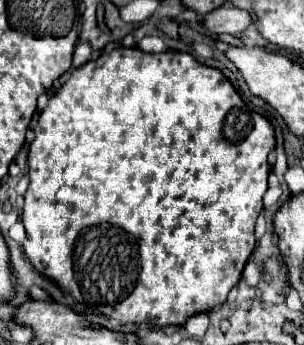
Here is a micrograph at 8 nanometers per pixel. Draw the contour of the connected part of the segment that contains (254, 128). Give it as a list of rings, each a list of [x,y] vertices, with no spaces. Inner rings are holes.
[[[118,45],[112,51],[102,51],[96,59],[70,73],[68,81],[50,97],[48,107],[40,113],[34,135],[28,155],[30,187],[24,195],[22,223],[26,227],[26,239],[22,247],[36,271],[56,281],[66,293],[72,293],[78,303],[100,307],[106,317],[120,323],[150,321],[152,327],[184,325],[190,315],[220,307],[228,299],[230,289],[240,281],[244,265],[256,247],[254,227],[264,209],[262,199],[268,191],[266,181],[270,173],[268,155],[276,145],[276,135],[274,125],[260,113],[250,111],[232,83],[218,69],[200,65],[190,53],[166,51],[162,55],[152,55],[138,47],[128,49]]]

